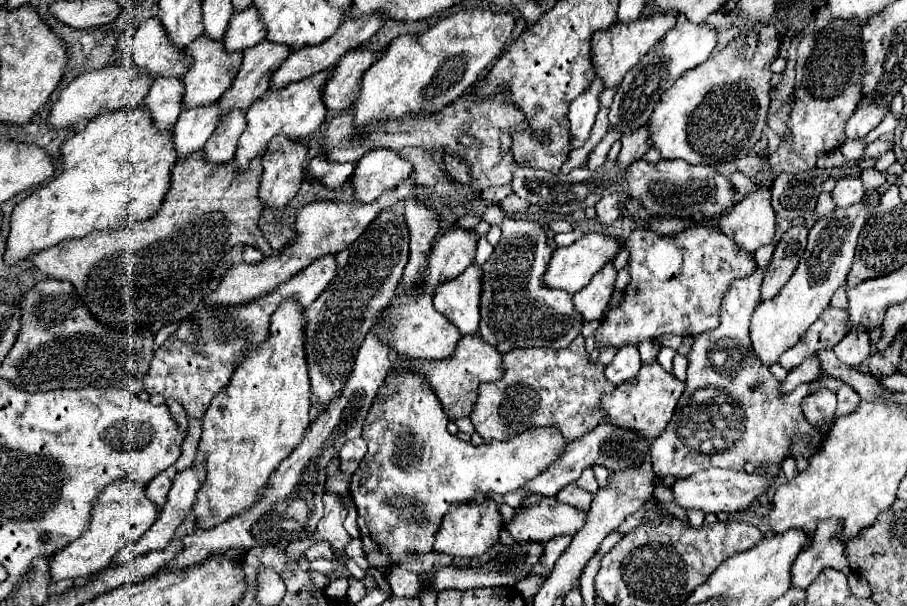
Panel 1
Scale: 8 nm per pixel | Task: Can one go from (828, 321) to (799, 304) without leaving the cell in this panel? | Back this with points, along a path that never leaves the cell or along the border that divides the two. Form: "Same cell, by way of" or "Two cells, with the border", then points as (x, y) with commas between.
Two cells, with the border (792, 346), (797, 344), (801, 336), (809, 329), (809, 326), (814, 324), (825, 311), (825, 308), (828, 308), (830, 305)

